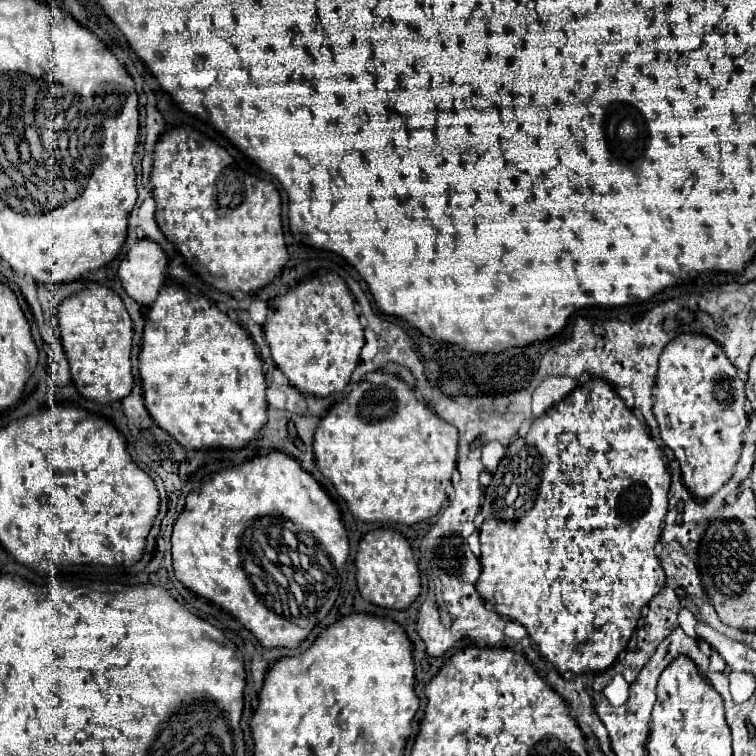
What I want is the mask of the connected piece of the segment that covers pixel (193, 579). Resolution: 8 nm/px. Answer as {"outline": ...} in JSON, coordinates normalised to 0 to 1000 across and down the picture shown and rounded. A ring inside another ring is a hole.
{"outline":[[[376,599],[336,604],[315,618],[283,626],[265,649],[249,655],[246,671],[233,687],[228,702],[228,739],[233,766],[257,787],[270,790],[302,808],[352,858],[389,858],[407,845],[413,832],[431,816],[431,808],[439,806],[447,790],[450,758],[455,753],[460,731],[463,721],[444,668],[415,636],[415,631],[410,626],[402,626],[392,607],[376,604]],[[360,710],[370,710],[384,726],[410,737],[413,753],[434,753],[434,782],[429,782],[426,803],[421,803],[418,811],[402,813],[392,800],[386,782],[381,776],[373,776],[373,771],[368,771],[368,763],[357,758],[357,742],[349,734],[347,716],[357,718]]]}

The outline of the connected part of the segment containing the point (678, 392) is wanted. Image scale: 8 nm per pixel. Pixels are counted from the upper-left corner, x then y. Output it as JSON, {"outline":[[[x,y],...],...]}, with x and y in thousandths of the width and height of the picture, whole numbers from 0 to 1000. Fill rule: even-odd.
{"outline":[[[897,443],[892,446],[873,470],[873,485],[868,499],[868,530],[865,530],[865,549],[873,565],[873,575],[878,586],[892,597],[899,620],[902,620],[902,636],[907,647],[921,660],[937,660],[942,657],[955,642],[960,642],[968,628],[971,618],[979,607],[981,597],[981,575],[989,562],[989,546],[987,546],[987,522],[984,522],[984,507],[976,499],[974,485],[963,478],[958,470],[958,462],[944,454],[944,448],[931,443]]]}

